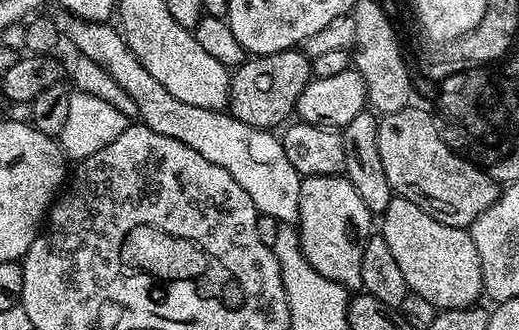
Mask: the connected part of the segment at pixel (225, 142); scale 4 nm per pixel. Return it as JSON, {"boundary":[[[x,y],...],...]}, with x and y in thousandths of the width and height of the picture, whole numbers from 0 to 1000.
{"boundary":[[[127,55],[127,64],[118,64],[116,85],[125,118],[143,133],[150,158],[160,158],[177,188],[208,212],[222,248],[250,288],[254,309],[262,309],[264,361],[272,373],[301,394],[301,406],[324,406],[324,418],[339,418],[355,430],[355,442],[370,442],[378,467],[401,479],[401,491],[416,491],[424,515],[439,515],[439,527],[470,564],[470,588],[486,600],[503,652],[532,661],[551,685],[572,670],[582,536],[574,530],[570,503],[555,491],[543,427],[526,397],[478,382],[435,333],[362,321],[362,309],[347,309],[347,297],[324,285],[324,273],[316,273],[316,261],[277,212],[270,176],[254,164],[241,109],[218,70],[187,73]]]}

